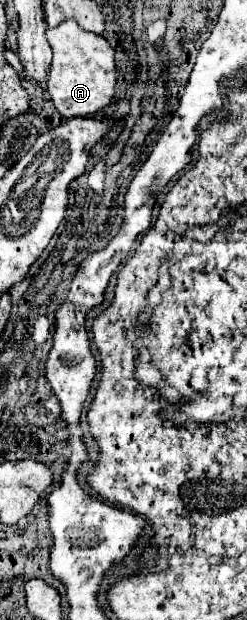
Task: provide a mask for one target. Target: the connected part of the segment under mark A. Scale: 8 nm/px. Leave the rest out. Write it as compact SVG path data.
M67 19L55 29L47 29L47 39L53 49L53 63L47 77L47 91L61 117L87 117L105 109L115 95L115 51L103 35L89 33Z

